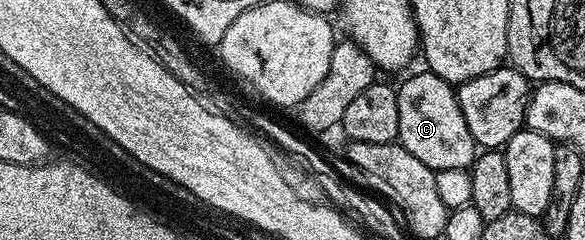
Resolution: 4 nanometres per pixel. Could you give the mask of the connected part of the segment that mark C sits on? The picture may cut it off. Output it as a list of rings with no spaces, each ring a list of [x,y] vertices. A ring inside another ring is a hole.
[[[423,70],[423,75],[406,79],[397,88],[399,103],[399,131],[397,142],[402,144],[412,157],[424,161],[432,170],[469,169],[474,166],[476,144],[468,133],[468,121],[460,113],[455,88],[445,83],[433,71]]]

